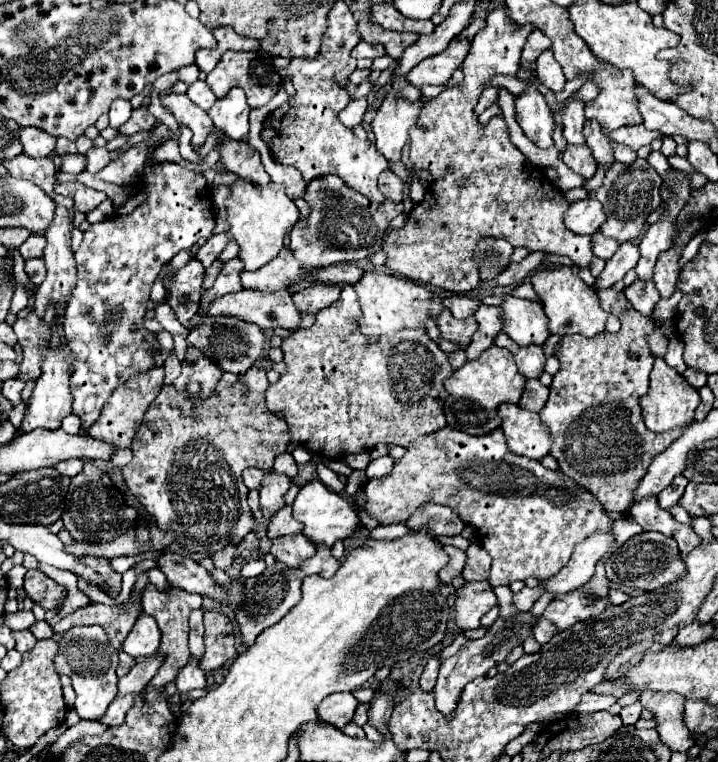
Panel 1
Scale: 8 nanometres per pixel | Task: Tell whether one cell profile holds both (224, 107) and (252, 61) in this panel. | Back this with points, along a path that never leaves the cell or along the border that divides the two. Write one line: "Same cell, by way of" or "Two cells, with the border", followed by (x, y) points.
Two cells, with the border (218, 99), (224, 98), (229, 93), (229, 90), (231, 90), (231, 88), (242, 88), (246, 94), (246, 101), (248, 101), (248, 105), (252, 109)

